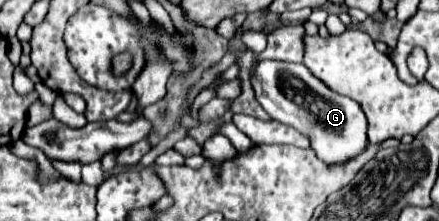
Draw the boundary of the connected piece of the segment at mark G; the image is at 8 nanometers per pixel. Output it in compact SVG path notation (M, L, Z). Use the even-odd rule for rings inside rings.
M259 61L251 85L259 105L271 119L295 127L311 141L311 149L325 165L343 165L361 155L367 145L367 117L347 95L337 95L301 63Z

